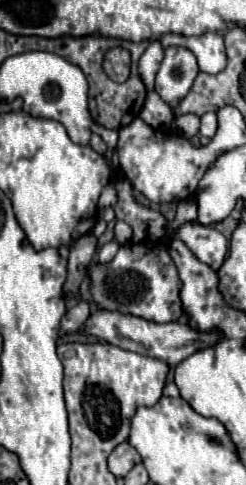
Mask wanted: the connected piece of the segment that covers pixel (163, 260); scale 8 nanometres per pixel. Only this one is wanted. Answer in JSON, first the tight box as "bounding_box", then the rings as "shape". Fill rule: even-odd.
{"bounding_box":[91,245,183,323],"shape":[[[121,245],[111,263],[99,263],[91,269],[91,293],[99,307],[131,313],[155,323],[177,321],[183,315],[179,287],[181,283],[175,263],[169,257],[169,251],[161,245]]]}

